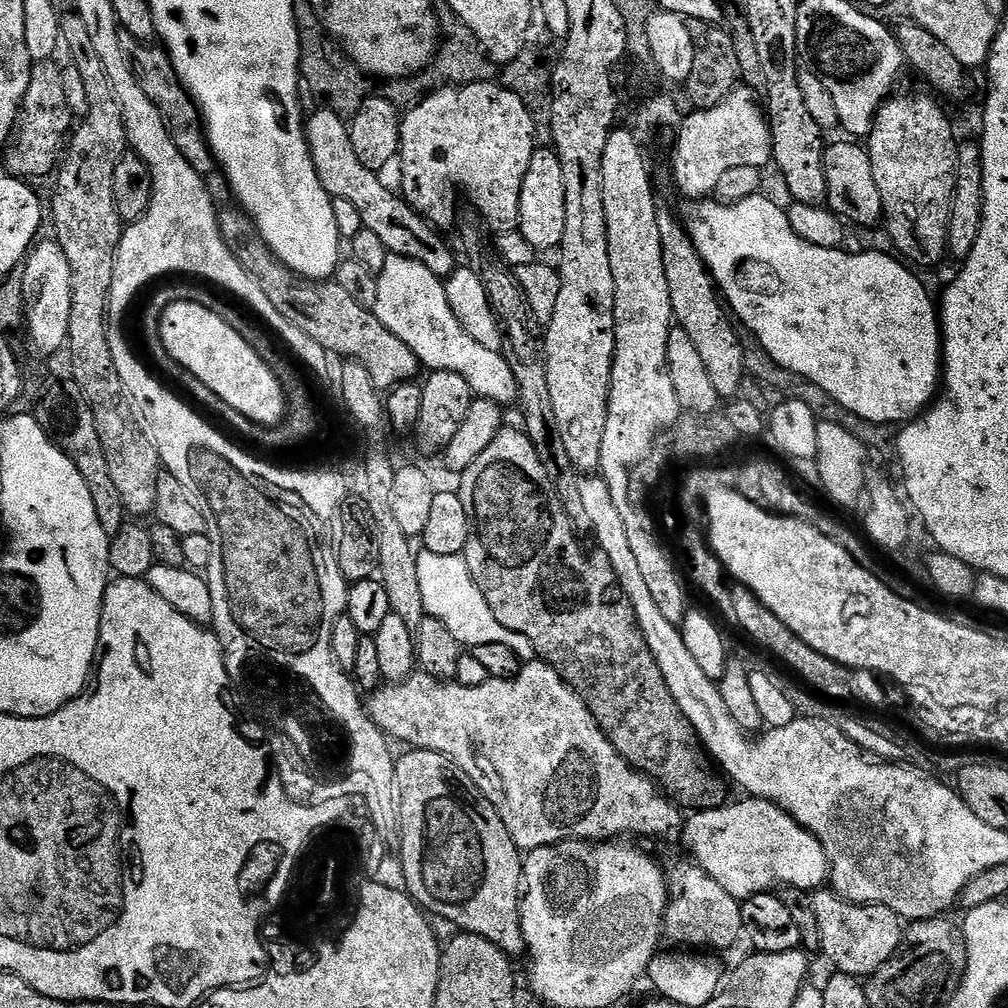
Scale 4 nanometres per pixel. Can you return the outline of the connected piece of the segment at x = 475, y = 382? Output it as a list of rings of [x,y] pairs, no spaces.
[[[389,255],[386,266],[376,277],[378,282],[378,298],[374,309],[376,317],[390,330],[414,350],[421,365],[433,372],[450,370],[454,374],[462,374],[466,382],[470,382],[470,390],[481,400],[492,400],[501,406],[515,405],[518,400],[514,370],[506,362],[503,351],[482,346],[482,342],[474,342],[470,334],[454,318],[454,310],[450,310],[450,302],[446,298],[444,280],[406,256]]]

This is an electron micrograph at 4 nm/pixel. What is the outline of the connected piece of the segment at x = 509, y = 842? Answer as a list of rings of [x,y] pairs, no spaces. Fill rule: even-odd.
[[[425,748],[405,751],[405,756],[395,761],[396,766],[396,787],[398,789],[398,805],[400,814],[400,831],[398,841],[400,840],[400,868],[404,871],[404,880],[407,891],[413,900],[421,908],[427,910],[433,917],[441,916],[444,920],[449,920],[460,932],[473,932],[498,946],[509,958],[523,957],[526,949],[524,946],[524,935],[520,925],[520,898],[522,895],[522,881],[524,879],[524,861],[519,846],[510,838],[510,830],[506,830],[506,822],[494,810],[494,806],[485,796],[477,794],[472,789],[472,780],[466,773],[459,768],[450,758],[446,758],[437,752],[431,752]]]

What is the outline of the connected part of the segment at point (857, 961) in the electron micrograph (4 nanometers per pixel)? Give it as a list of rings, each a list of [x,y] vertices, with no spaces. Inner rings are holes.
[[[816,890],[811,895],[821,934],[819,951],[835,971],[861,978],[873,976],[900,949],[904,928],[902,917],[894,914],[894,910],[877,904],[855,904],[831,890]]]

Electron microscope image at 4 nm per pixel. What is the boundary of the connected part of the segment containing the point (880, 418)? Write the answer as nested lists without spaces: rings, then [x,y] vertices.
[[[757,194],[733,204],[722,204],[715,198],[705,198],[685,203],[685,205],[684,212],[682,211],[683,226],[688,231],[689,238],[694,242],[702,262],[712,273],[712,279],[716,282],[723,303],[727,305],[735,319],[746,322],[746,326],[750,326],[750,330],[756,335],[758,342],[766,350],[766,354],[770,354],[770,358],[774,358],[778,366],[799,376],[805,376],[807,380],[814,382],[814,386],[822,386],[822,390],[826,390],[826,394],[830,394],[834,402],[846,406],[846,410],[870,422],[900,426],[905,422],[915,420],[933,403],[938,392],[938,385],[942,380],[942,333],[938,304],[935,299],[932,301],[927,286],[912,273],[915,271],[903,259],[895,255],[887,256],[884,252],[848,253],[844,252],[843,247],[814,246],[798,238],[798,234],[794,234],[794,226],[790,226],[787,211],[783,207],[779,208],[774,201],[767,200],[764,194]]]

